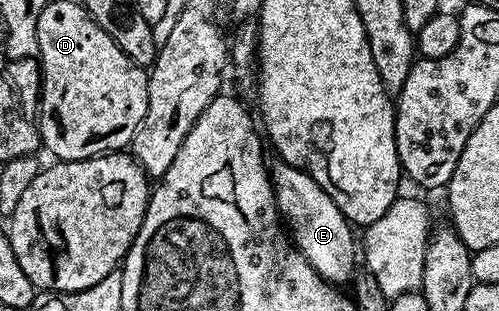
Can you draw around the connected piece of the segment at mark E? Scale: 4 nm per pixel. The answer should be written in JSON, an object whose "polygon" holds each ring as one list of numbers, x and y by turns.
{"polygon":[[281,161,275,165,270,170,272,190,276,193,276,208,290,231,291,241,326,281,351,283,358,270,358,242,352,239,353,227,348,219,338,204,334,204,334,200,330,200,330,196,326,196,326,192,306,172]]}

